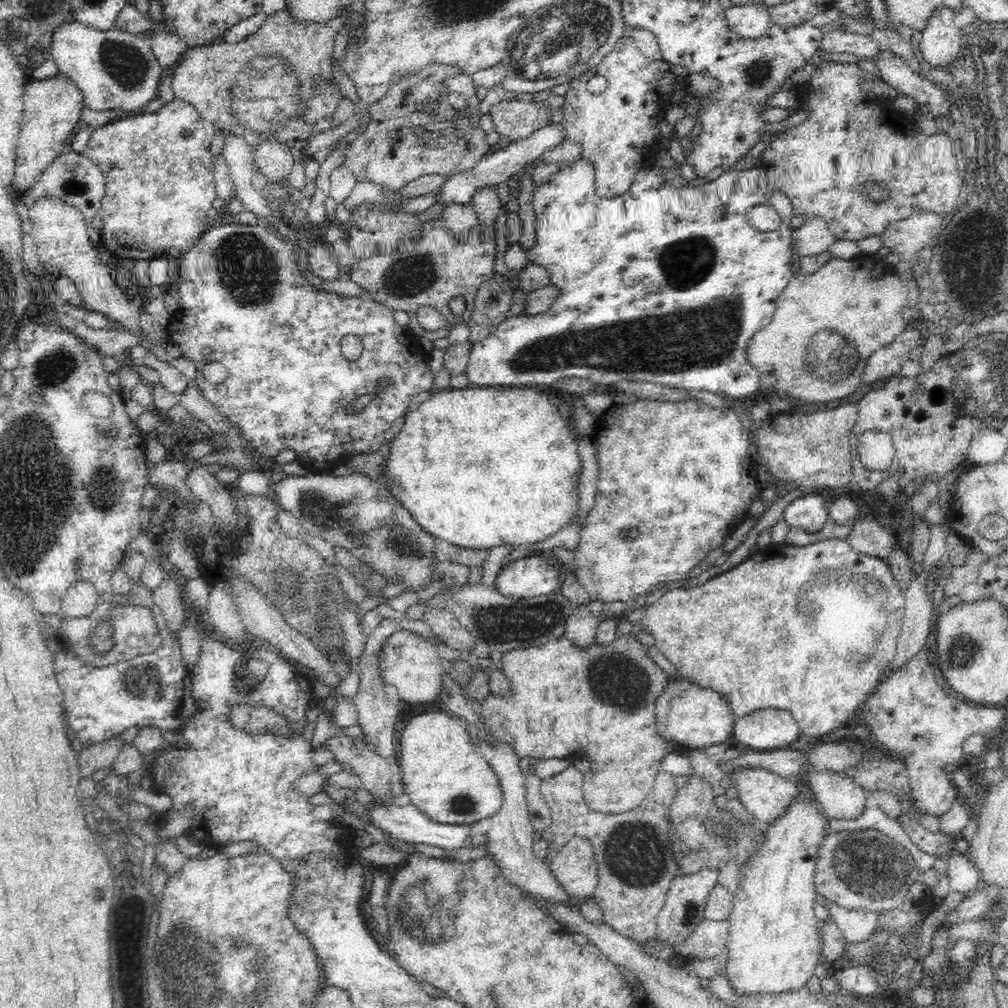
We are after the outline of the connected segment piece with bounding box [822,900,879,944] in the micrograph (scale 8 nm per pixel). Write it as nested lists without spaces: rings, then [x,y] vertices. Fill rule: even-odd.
[[[829,900],[822,901],[828,908],[830,917],[836,922],[846,942],[862,942],[868,940],[877,931],[877,913],[847,910]]]

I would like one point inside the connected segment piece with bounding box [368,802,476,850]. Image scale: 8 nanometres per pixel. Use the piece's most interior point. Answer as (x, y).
(407, 823)

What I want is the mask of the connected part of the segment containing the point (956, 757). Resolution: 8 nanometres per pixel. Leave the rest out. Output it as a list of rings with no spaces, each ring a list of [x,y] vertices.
[[[924,647],[898,671],[886,672],[882,682],[864,702],[856,722],[869,730],[869,742],[886,748],[886,756],[898,758],[906,763],[912,788],[913,808],[928,816],[940,816],[950,810],[959,795],[954,786],[951,770],[960,763],[966,763],[962,742],[967,736],[980,734],[989,738],[1001,731],[1006,721],[1006,706],[971,704],[964,698],[950,695],[938,669],[938,664],[930,664],[928,648]]]

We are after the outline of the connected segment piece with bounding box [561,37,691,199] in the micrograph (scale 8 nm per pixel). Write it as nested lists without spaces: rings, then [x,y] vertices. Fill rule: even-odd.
[[[622,37],[614,45],[614,48],[596,65],[583,72],[574,82],[569,83],[569,89],[565,94],[562,106],[564,118],[561,125],[565,130],[565,138],[573,140],[582,146],[582,152],[578,157],[592,161],[596,170],[595,192],[601,198],[616,198],[618,194],[626,194],[630,190],[630,184],[634,182],[634,174],[638,170],[648,168],[651,159],[658,153],[656,136],[659,134],[658,124],[663,120],[664,110],[671,106],[668,96],[669,87],[674,78],[684,79],[691,72],[680,65],[670,65],[664,60],[652,60],[642,54],[636,46],[634,38]],[[592,76],[604,76],[607,78],[607,87],[601,94],[592,94],[586,89],[586,83]]]

